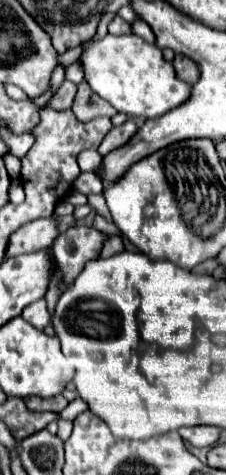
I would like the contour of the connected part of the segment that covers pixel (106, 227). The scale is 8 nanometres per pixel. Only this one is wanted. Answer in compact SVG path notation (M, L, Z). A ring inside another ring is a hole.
M97 215L94 219L94 227L103 233L118 235L120 237L122 236L121 232L117 229L117 227L115 227L113 223L106 221L99 215Z

